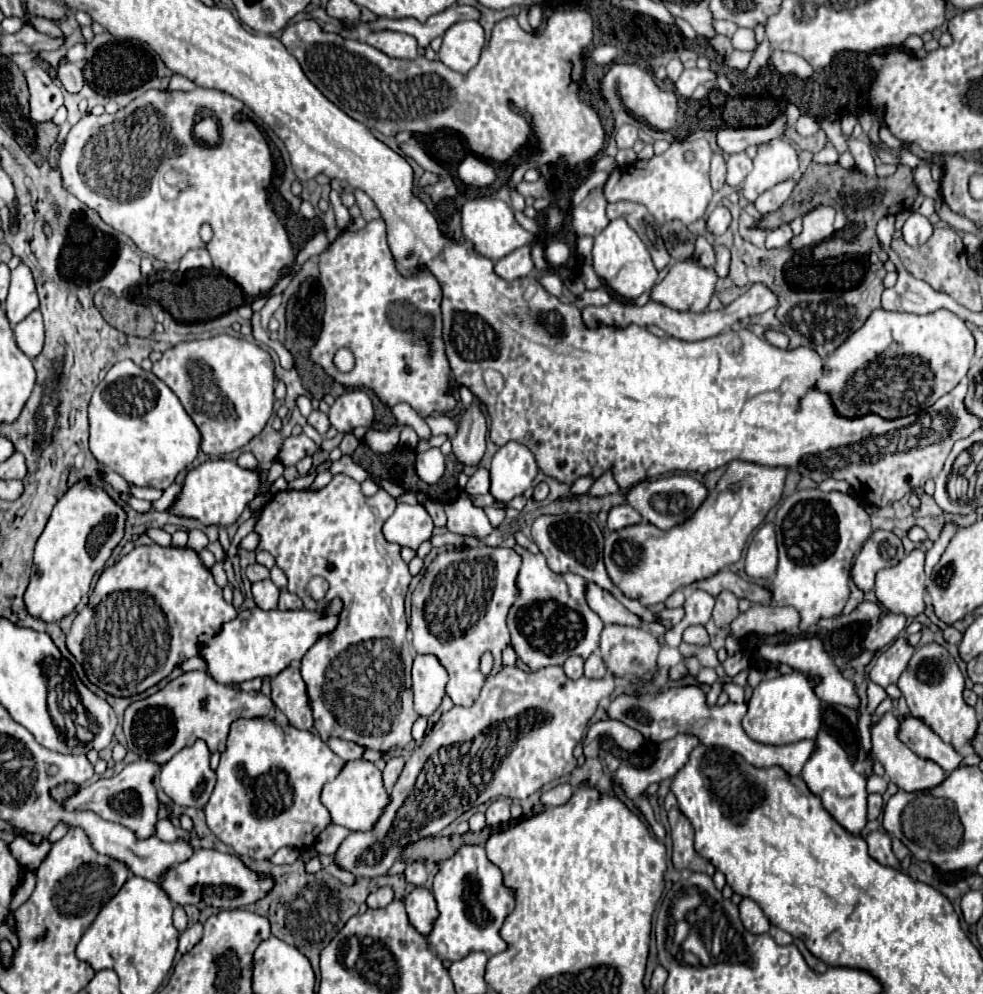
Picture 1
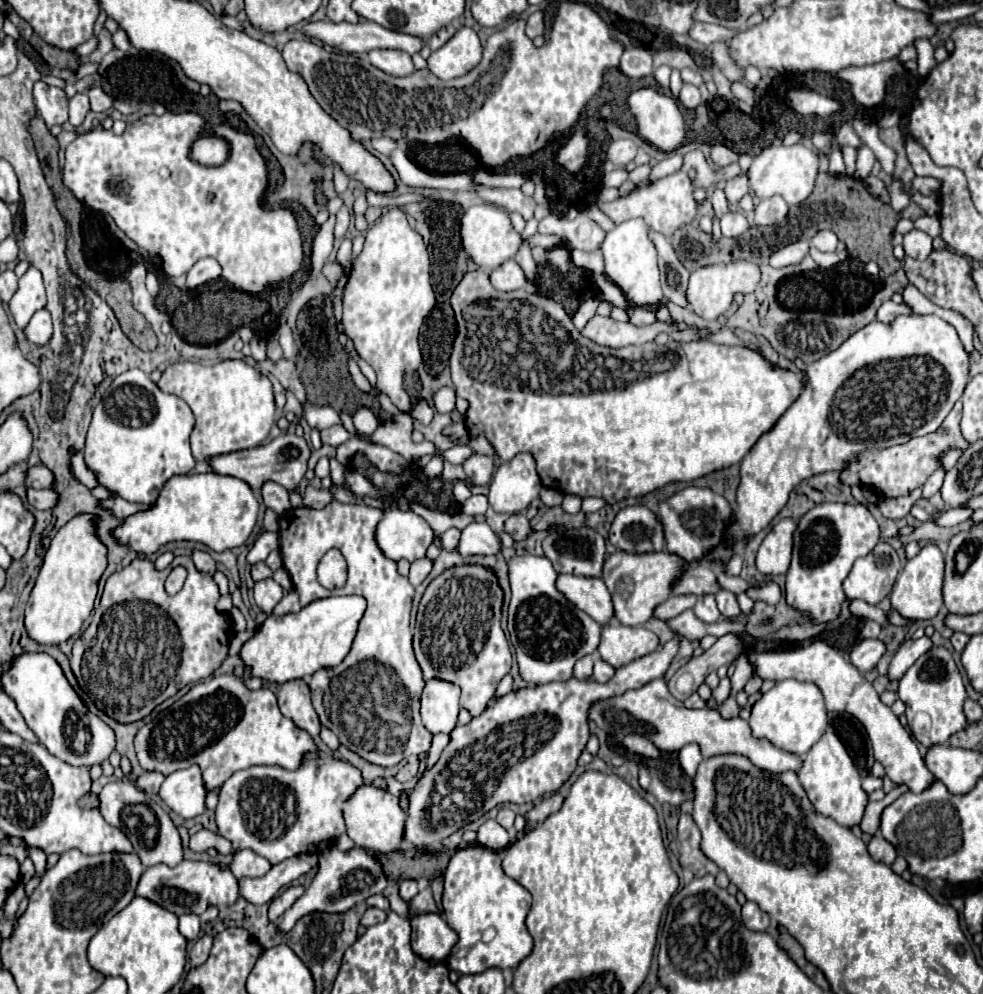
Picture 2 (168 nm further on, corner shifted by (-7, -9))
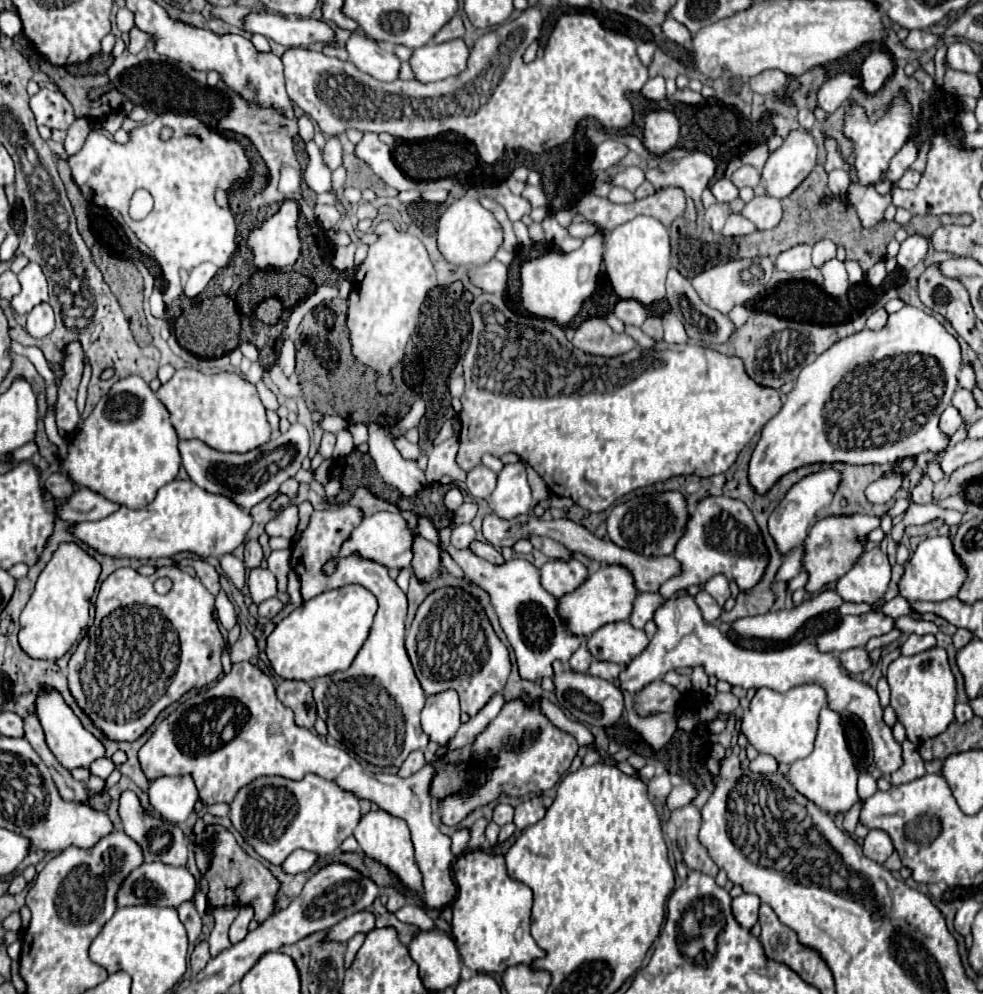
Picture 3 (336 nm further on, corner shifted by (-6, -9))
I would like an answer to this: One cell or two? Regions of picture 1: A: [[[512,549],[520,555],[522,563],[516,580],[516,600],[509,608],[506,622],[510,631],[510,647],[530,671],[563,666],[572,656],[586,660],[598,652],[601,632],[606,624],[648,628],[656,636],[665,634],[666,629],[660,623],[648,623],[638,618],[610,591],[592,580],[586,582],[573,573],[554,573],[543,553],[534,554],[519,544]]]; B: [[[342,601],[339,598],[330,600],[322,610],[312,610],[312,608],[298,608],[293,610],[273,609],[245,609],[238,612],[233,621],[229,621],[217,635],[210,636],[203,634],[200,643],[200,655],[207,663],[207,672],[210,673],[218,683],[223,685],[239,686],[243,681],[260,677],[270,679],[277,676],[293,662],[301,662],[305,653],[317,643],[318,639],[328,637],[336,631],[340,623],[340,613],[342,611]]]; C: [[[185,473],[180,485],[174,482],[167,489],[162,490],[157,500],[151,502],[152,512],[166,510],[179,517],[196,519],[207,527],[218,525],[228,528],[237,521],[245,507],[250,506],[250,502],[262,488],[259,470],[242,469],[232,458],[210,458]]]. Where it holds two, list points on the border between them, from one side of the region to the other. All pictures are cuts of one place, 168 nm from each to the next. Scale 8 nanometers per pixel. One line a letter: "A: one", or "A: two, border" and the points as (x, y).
A: two, border (586, 582), (584, 590), (585, 602), (605, 624)
B: one
C: two, border (180, 485), (180, 490), (166, 509)

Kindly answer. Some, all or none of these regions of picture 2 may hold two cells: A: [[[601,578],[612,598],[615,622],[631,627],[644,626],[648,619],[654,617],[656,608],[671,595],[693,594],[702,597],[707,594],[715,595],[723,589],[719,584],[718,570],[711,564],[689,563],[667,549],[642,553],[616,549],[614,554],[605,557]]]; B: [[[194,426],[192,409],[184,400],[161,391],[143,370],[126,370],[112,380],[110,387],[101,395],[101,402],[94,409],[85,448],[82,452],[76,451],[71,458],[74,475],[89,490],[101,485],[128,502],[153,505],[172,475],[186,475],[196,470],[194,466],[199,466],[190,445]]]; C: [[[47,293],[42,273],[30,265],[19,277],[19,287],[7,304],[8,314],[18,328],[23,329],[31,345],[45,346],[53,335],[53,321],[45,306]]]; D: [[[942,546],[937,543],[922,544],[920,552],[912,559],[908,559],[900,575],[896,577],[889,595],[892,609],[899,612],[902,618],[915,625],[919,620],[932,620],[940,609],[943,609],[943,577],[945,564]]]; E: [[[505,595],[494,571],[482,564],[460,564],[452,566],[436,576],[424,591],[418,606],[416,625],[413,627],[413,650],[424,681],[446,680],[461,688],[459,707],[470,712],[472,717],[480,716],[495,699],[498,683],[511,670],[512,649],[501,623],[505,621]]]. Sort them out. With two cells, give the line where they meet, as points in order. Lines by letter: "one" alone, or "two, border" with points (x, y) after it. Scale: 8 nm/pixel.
A: two, border (689, 563), (672, 586), (672, 594)
B: two, border (82, 452), (84, 462), (94, 472), (96, 480), (101, 484)
C: two, border (44, 307), (41, 307), (29, 319), (23, 329)
D: one
E: one

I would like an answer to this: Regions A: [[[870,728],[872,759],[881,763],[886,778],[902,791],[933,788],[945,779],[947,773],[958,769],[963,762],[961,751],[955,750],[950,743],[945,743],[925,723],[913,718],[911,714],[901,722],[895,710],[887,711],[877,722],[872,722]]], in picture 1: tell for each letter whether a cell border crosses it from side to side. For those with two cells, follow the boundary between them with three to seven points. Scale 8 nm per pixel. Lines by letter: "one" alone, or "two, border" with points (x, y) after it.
A: two, border (900, 721), (897, 733), (898, 738), (914, 754), (934, 762), (946, 773)

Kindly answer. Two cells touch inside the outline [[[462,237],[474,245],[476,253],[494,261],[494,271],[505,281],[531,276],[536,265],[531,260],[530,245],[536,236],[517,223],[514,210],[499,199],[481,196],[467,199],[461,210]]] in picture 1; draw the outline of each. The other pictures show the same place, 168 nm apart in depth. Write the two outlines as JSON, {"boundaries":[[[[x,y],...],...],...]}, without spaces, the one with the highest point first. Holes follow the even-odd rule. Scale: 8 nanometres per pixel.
{"boundaries":[[[[481,196],[479,199],[467,199],[461,210],[462,237],[474,245],[476,253],[488,257],[497,262],[505,255],[509,255],[518,249],[530,245],[536,241],[536,236],[525,230],[517,223],[514,210],[499,199]]],[[[524,246],[515,249],[509,255],[494,262],[494,271],[505,281],[516,281],[516,279],[531,276],[536,265],[531,260],[530,247]]]]}

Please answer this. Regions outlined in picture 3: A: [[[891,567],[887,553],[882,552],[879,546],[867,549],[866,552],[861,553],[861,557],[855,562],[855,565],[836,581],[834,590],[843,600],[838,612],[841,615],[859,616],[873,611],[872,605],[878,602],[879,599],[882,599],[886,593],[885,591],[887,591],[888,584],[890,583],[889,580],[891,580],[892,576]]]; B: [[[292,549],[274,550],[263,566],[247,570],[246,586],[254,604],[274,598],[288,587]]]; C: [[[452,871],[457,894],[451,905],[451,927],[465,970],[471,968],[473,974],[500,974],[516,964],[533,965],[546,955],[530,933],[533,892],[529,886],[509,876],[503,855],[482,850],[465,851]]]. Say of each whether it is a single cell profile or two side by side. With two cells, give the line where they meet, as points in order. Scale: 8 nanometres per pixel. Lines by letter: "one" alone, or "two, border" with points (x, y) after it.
A: two, border (843, 601), (865, 602), (871, 605)
B: two, border (264, 565), (275, 577), (278, 591)
C: one

